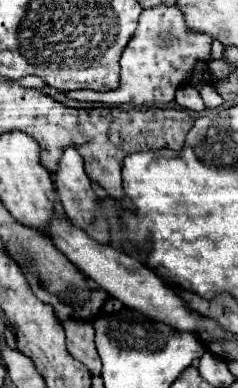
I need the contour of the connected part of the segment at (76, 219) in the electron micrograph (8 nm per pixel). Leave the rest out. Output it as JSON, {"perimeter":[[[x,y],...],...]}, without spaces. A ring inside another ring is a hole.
{"perimeter":[[[66,147],[62,151],[58,169],[54,171],[54,187],[56,187],[56,193],[60,197],[64,211],[68,213],[68,219],[72,219],[72,223],[76,223],[76,227],[84,227],[84,231],[88,231],[88,235],[94,235],[94,239],[98,243],[108,243],[108,223],[96,205],[98,195],[92,189],[90,177],[84,171],[84,161],[82,161],[80,153],[76,151],[76,147]]]}

